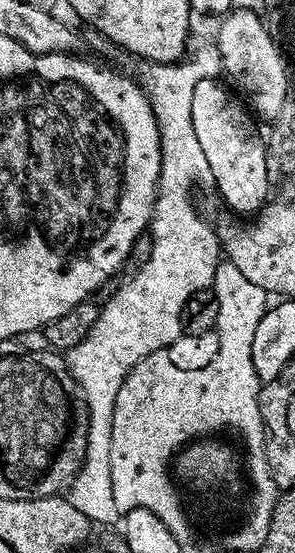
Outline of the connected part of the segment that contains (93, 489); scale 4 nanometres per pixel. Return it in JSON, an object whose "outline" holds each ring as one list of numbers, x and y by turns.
{"outline":[[215,47,200,49,192,58,181,60,179,63,144,63,141,64,139,84,148,95,152,104,152,113,156,116,156,123,162,130,160,139,160,182,156,188,156,202,152,208,150,232,154,239,154,251,150,251,150,259,135,270,136,273,108,302,103,302,98,319,94,327,75,347,67,350,66,360,72,377,82,387,84,398,88,404,88,442,86,455,82,467,76,472,72,484,67,490,66,497,72,501,74,507,89,517,97,526,112,525,121,520,122,514,114,499,114,483,110,479,110,431,114,419,114,399,118,399,118,391,130,375,130,371,146,355,167,350,174,339,180,337,180,316,182,307,186,307,186,299,194,295,194,291,209,288,216,274,216,268,222,260,222,246,217,230,211,229,200,218,196,205,192,202,192,184,195,181,208,181,211,178,210,166,206,163,205,152,202,151,198,138,194,135,194,124,191,119,191,104,193,102,194,87,199,80,219,78,220,50]]}

